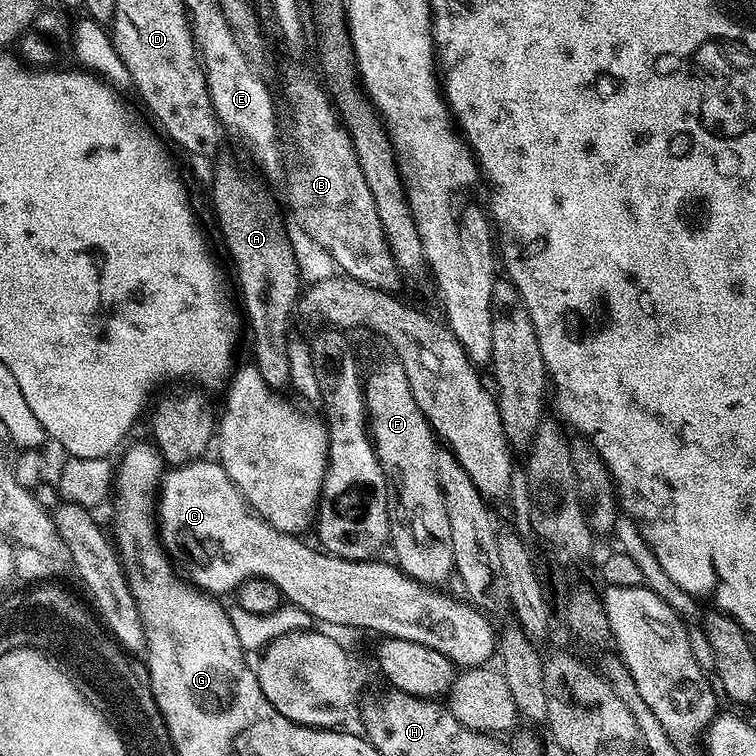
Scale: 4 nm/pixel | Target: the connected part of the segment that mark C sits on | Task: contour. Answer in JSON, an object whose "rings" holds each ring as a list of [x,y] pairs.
{"rings":[[[201,458],[193,462],[193,464],[182,464],[173,467],[163,477],[158,493],[158,531],[164,545],[164,551],[168,553],[169,557],[177,565],[184,564],[185,569],[183,568],[183,571],[186,573],[187,579],[203,592],[209,593],[217,598],[224,598],[227,592],[228,595],[235,593],[236,589],[247,582],[251,576],[254,578],[266,578],[278,586],[281,597],[287,603],[306,610],[306,613],[312,616],[313,621],[320,623],[321,620],[324,624],[337,624],[340,628],[370,628],[381,632],[379,635],[384,638],[402,638],[403,640],[410,640],[412,642],[422,642],[424,646],[430,646],[432,650],[438,650],[438,654],[446,654],[446,658],[450,658],[452,663],[461,669],[478,668],[487,665],[491,661],[488,659],[493,659],[494,653],[497,651],[497,629],[492,629],[491,622],[486,618],[488,616],[475,604],[465,602],[463,599],[461,599],[462,601],[455,600],[454,597],[447,596],[446,593],[442,592],[444,590],[437,590],[435,587],[428,587],[422,581],[416,581],[414,578],[405,574],[395,563],[389,562],[389,564],[383,564],[383,559],[380,558],[347,560],[344,557],[333,556],[319,547],[314,546],[314,548],[311,548],[304,541],[304,538],[301,538],[299,535],[290,532],[279,532],[271,522],[264,520],[259,513],[249,507],[248,501],[244,499],[243,493],[240,492],[238,486],[230,478],[230,474],[215,459]]]}

